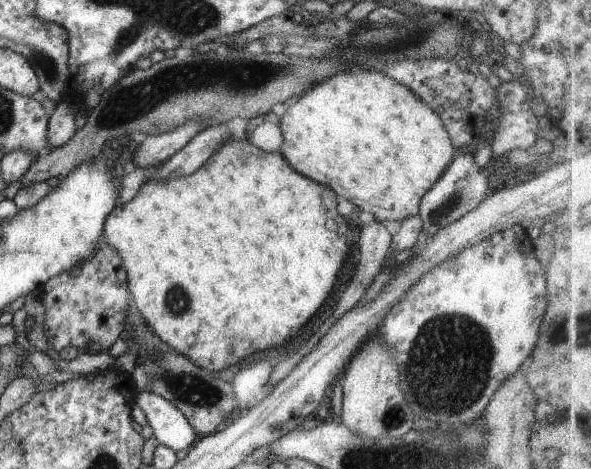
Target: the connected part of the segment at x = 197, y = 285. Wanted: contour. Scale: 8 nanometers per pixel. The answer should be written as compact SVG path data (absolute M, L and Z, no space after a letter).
M231 136L209 156L208 162L198 172L168 182L146 181L130 202L110 211L104 219L102 235L123 260L132 306L140 310L146 325L152 328L171 350L185 356L201 369L212 372L212 375L238 364L254 352L289 346L298 330L315 316L328 299L352 244L350 226L346 218L336 211L336 194L331 188L326 188L296 172L281 153L267 153L248 140L237 140Z

